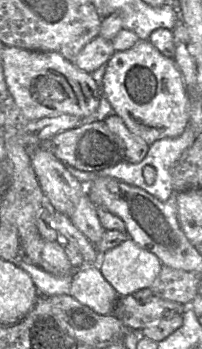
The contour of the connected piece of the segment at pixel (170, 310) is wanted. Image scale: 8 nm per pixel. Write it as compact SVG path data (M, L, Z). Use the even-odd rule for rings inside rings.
M133 295L119 296L112 315L131 330L141 332L145 327L175 315L182 315L186 305L152 295L145 303L138 302Z

